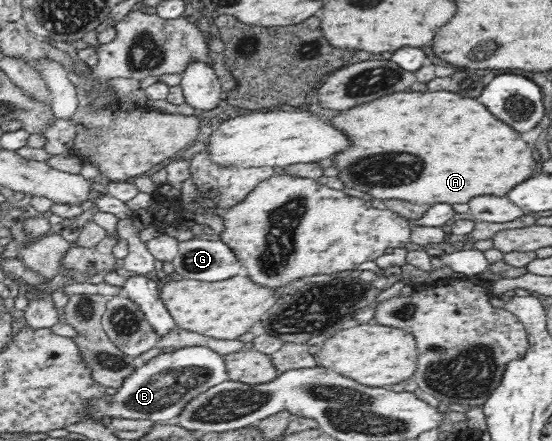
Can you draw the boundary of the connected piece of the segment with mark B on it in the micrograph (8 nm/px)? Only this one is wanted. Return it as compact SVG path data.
M187 346L169 353L159 353L150 359L148 364L135 367L133 372L123 379L115 394L87 399L82 420L101 422L105 418L128 418L167 423L177 418L193 398L225 381L229 381L229 377L223 356L209 348Z

